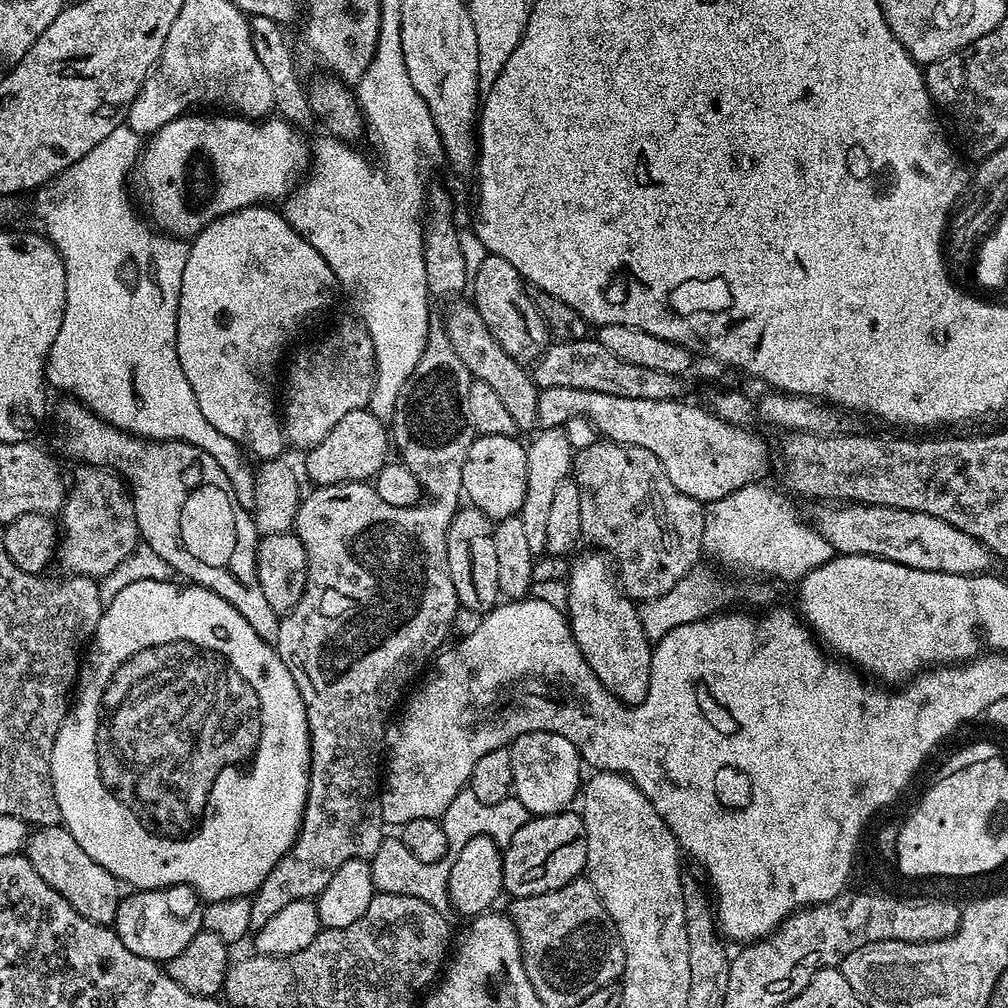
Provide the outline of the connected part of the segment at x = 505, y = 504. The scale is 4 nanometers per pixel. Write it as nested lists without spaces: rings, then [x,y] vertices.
[[[482,436],[473,439],[470,450],[466,450],[466,462],[462,462],[463,495],[471,507],[482,510],[493,522],[519,516],[522,502],[526,502],[526,470],[528,469],[528,450],[519,444],[516,436]]]

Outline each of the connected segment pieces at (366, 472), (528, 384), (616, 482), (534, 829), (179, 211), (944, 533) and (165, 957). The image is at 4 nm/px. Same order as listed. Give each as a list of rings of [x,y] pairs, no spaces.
[[[368,408],[350,410],[318,446],[307,449],[304,472],[316,486],[368,482],[375,478],[389,459],[390,432],[385,421],[379,420]]]
[[[460,302],[449,303],[452,305],[449,306],[448,313],[442,316],[444,329],[450,338],[450,346],[454,346],[454,354],[458,354],[458,358],[462,358],[462,363],[466,365],[466,370],[470,370],[473,380],[486,382],[486,386],[491,386],[498,393],[498,398],[502,398],[506,410],[514,418],[517,429],[521,433],[528,431],[531,433],[537,427],[538,398],[540,397],[540,389],[537,388],[531,371],[525,365],[519,364],[514,358],[510,358],[510,354],[506,354],[506,350],[502,350],[502,346],[498,346],[498,338],[494,338],[494,334],[490,334],[490,326],[486,326],[486,321],[483,320],[482,314],[478,314],[475,304],[471,302],[456,303]]]
[[[598,438],[594,446],[575,453],[574,479],[581,491],[583,539],[611,557],[620,587],[633,602],[662,598],[662,594],[674,590],[678,581],[697,567],[696,559],[704,552],[705,505],[690,498],[690,494],[682,494],[650,450]]]
[[[579,811],[555,812],[552,816],[532,816],[518,830],[513,843],[503,849],[504,892],[509,897],[537,896],[577,879],[587,869],[586,826]]]
[[[185,114],[174,118],[174,122],[166,122],[162,130],[153,132],[147,137],[143,145],[138,161],[138,176],[140,172],[140,188],[144,191],[144,200],[148,203],[147,215],[151,223],[157,229],[163,230],[167,235],[177,238],[191,238],[200,233],[210,222],[230,214],[234,210],[249,208],[252,204],[267,205],[269,202],[283,201],[284,197],[296,187],[298,181],[309,171],[310,168],[310,144],[304,141],[305,133],[301,129],[291,125],[283,118],[261,118],[259,120],[250,120],[239,114],[216,114],[220,116],[196,116],[200,114]]]
[[[820,502],[810,515],[811,523],[841,556],[877,556],[918,570],[978,576],[989,571],[994,557],[986,545],[970,534],[962,534],[950,522],[914,510],[887,508],[877,504]]]
[[[184,884],[141,889],[128,895],[120,901],[112,928],[126,950],[139,957],[166,964],[170,958],[177,957],[190,944],[190,939],[203,929],[203,903],[196,892]]]

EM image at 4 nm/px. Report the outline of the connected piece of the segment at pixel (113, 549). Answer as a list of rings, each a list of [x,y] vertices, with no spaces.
[[[86,464],[77,467],[77,472],[73,474],[72,480],[70,476],[70,487],[67,489],[67,496],[64,499],[63,507],[58,513],[58,524],[62,531],[58,536],[58,564],[65,569],[65,573],[73,576],[90,576],[93,578],[99,578],[110,574],[110,570],[114,570],[114,566],[118,566],[126,559],[131,552],[135,552],[138,545],[141,543],[140,531],[138,530],[138,522],[136,521],[136,515],[134,514],[134,502],[132,501],[132,493],[128,491],[128,485],[124,483],[121,477],[117,476],[115,472],[110,468],[97,468],[95,464]]]

